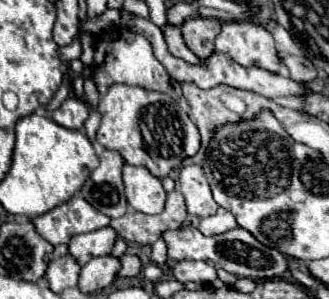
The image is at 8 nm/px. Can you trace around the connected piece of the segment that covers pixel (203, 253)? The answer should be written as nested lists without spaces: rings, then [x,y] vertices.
[[[181,227],[177,231],[165,231],[163,239],[167,243],[169,249],[169,257],[175,261],[183,261],[183,259],[201,259],[211,263],[213,267],[223,267],[225,271],[239,275],[239,277],[251,277],[255,281],[261,279],[273,279],[273,277],[281,277],[287,271],[287,257],[273,247],[267,247],[263,243],[259,243],[249,231],[245,231],[243,227],[235,227],[231,231],[227,231],[225,235],[213,235],[213,237],[205,237],[201,235],[199,229],[195,227]]]

